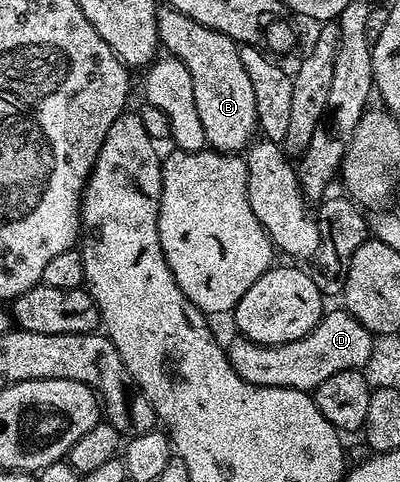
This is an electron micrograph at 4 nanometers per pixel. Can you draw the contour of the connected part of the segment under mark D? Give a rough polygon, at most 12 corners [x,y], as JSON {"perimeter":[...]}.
{"perimeter":[[344,309],[280,345],[234,337],[232,369],[252,385],[310,393],[365,368],[375,336]]}

